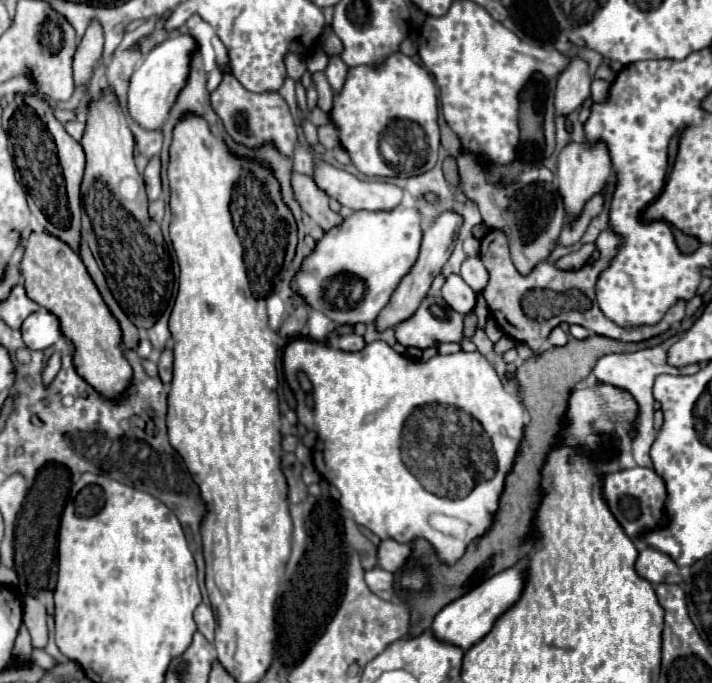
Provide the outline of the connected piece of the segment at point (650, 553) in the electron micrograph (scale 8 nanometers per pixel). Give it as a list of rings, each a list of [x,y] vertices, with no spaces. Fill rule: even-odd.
[[[643,547],[639,551],[639,557],[635,561],[635,571],[643,579],[647,579],[653,585],[659,583],[681,583],[681,571],[673,563],[673,559],[659,549],[653,547]]]

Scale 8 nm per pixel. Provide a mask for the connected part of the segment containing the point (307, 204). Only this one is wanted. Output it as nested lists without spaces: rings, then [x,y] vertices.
[[[293,171],[291,187],[301,211],[305,211],[313,221],[317,221],[325,231],[341,223],[341,215],[329,209],[329,197],[321,189],[317,189],[313,177]]]

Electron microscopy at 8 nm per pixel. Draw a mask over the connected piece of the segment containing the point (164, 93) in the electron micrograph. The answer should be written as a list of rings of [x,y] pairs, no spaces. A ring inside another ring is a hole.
[[[173,35],[153,47],[135,69],[129,85],[129,115],[145,129],[159,129],[167,119],[177,95],[187,85],[191,57],[197,49],[197,41],[191,35]]]

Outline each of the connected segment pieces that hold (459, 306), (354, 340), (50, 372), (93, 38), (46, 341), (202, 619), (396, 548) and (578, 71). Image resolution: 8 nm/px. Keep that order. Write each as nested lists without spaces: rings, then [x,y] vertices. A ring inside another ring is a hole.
[[[449,275],[443,289],[441,289],[443,299],[461,315],[467,315],[475,307],[475,291],[459,277],[459,275]]]
[[[355,333],[353,335],[343,335],[343,337],[339,337],[337,347],[343,349],[343,351],[361,351],[365,347],[365,341],[363,341],[363,337],[359,337]]]
[[[54,352],[52,356],[49,358],[47,365],[43,371],[42,378],[55,378],[56,374],[59,372],[61,368],[61,355],[59,352]]]
[[[93,21],[75,53],[75,61],[73,61],[75,85],[89,83],[93,69],[101,61],[101,53],[103,53],[103,31],[101,31],[101,25]]]
[[[39,309],[23,321],[21,335],[29,349],[45,351],[61,337],[59,319],[53,313],[49,313],[47,309]]]
[[[201,603],[197,609],[195,609],[195,615],[193,615],[195,623],[197,623],[197,629],[205,635],[207,641],[213,641],[213,633],[215,633],[215,615],[211,611],[209,605]]]
[[[393,539],[381,541],[379,545],[379,565],[385,571],[393,571],[393,573],[401,571],[409,557],[411,557],[411,545],[403,545]]]
[[[571,57],[567,69],[557,79],[557,93],[555,93],[555,107],[557,115],[569,115],[577,111],[583,101],[589,97],[591,75],[589,65],[581,57]]]

